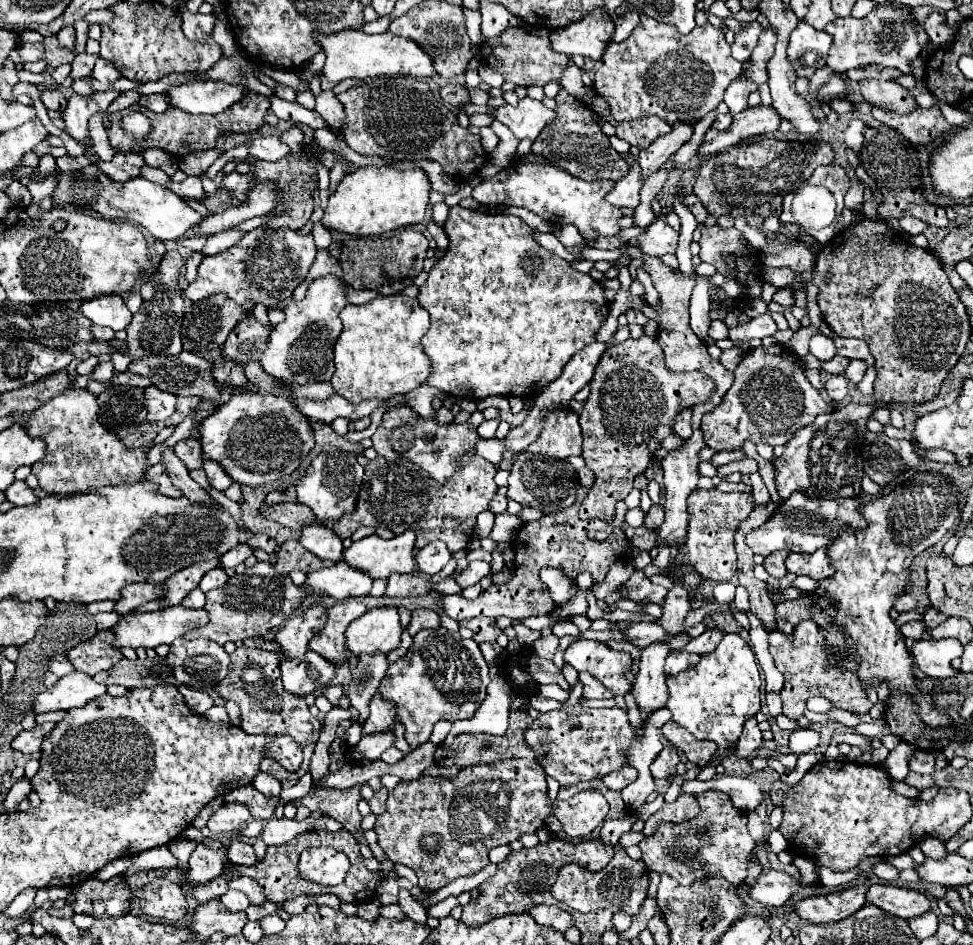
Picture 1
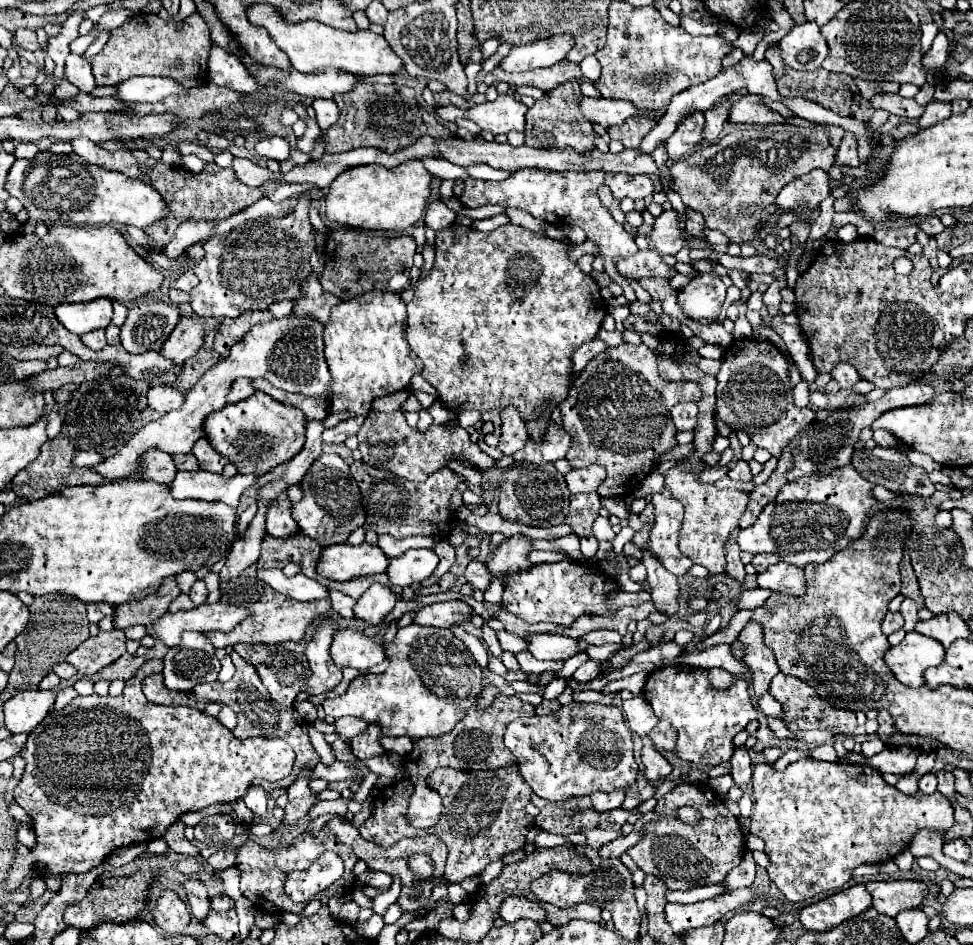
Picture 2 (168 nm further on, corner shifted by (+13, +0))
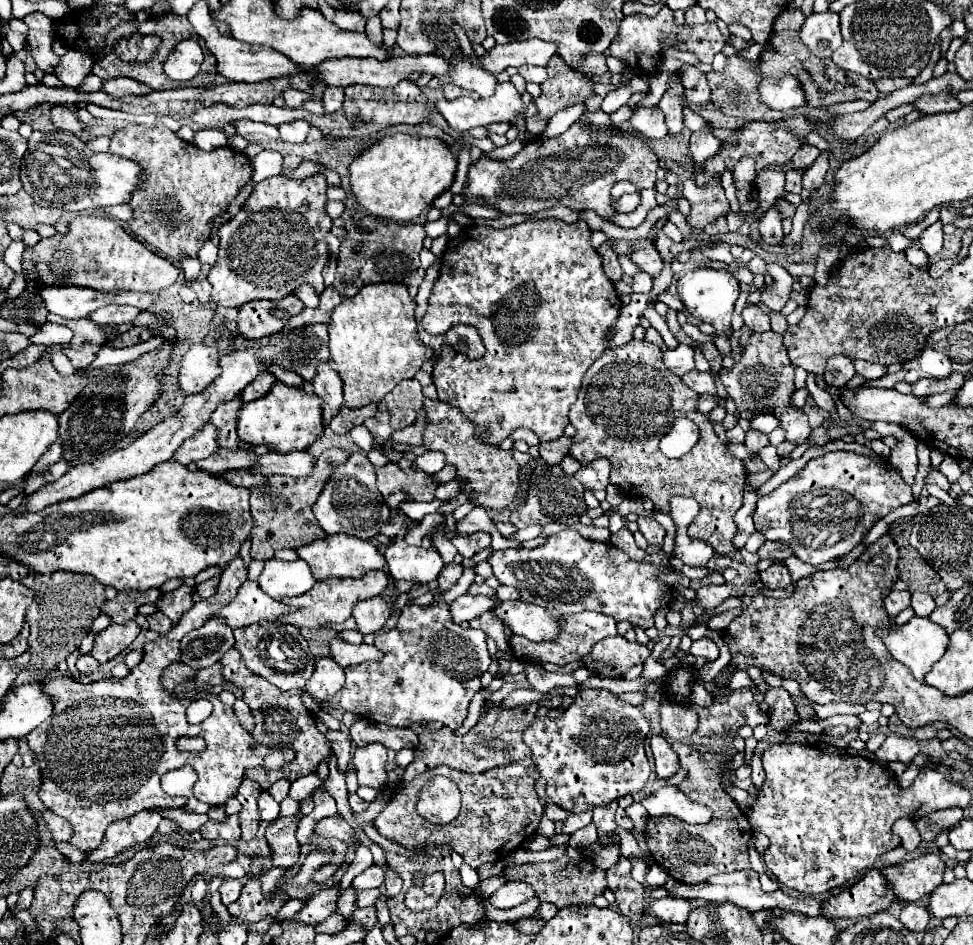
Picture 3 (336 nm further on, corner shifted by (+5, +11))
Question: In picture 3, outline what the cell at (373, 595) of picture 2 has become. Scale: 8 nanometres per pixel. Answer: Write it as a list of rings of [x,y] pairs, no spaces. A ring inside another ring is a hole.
[[[376,595],[368,601],[360,601],[356,603],[352,617],[356,619],[356,629],[366,633],[376,633],[380,631],[380,627],[386,623],[386,619],[390,617],[390,607],[392,607],[392,597],[384,597],[384,595]]]

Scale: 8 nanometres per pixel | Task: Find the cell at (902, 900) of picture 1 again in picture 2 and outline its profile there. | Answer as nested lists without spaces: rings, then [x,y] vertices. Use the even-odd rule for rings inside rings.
[[[874,880],[866,884],[872,894],[872,906],[890,918],[908,908],[920,908],[928,886],[920,880]]]

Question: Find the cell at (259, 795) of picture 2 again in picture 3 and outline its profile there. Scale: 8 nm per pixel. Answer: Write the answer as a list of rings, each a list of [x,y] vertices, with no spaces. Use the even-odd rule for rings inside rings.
[[[268,791],[260,793],[258,807],[260,807],[260,819],[262,821],[274,821],[280,813],[280,805],[274,801],[274,797]]]

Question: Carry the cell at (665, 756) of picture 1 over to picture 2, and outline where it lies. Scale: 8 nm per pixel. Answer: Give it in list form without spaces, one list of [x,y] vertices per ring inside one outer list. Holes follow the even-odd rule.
[[[652,746],[642,748],[642,762],[644,762],[644,768],[646,768],[646,778],[650,782],[662,782],[672,772],[670,762]]]

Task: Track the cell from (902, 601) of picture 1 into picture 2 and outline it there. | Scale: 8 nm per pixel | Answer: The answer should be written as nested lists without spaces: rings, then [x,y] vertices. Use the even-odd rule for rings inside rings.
[[[906,598],[906,600],[902,602],[902,608],[900,608],[900,612],[902,612],[902,616],[906,618],[904,630],[906,630],[906,632],[912,632],[912,630],[914,630],[914,626],[916,626],[916,622],[920,620],[920,618],[918,618],[918,604],[916,604],[914,600]]]

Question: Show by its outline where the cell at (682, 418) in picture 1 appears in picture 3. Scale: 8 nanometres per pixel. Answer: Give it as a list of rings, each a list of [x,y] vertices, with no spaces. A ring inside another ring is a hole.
[[[700,395],[698,403],[696,403],[696,411],[698,413],[710,413],[714,407],[718,405],[718,397],[708,397],[708,395]]]

